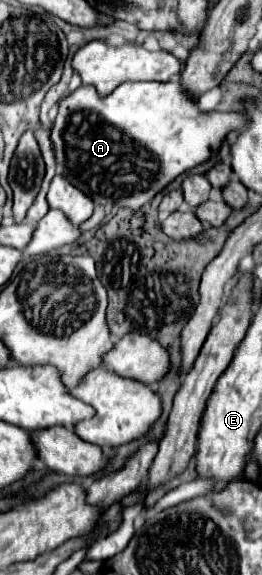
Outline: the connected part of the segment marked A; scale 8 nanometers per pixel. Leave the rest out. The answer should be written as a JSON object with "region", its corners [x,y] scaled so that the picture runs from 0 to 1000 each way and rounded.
{"region":[[[683,139],[477,143],[408,170],[385,170],[347,150],[309,150],[240,170],[225,177],[195,243],[218,268],[218,299],[324,334],[363,355],[447,355],[462,362],[531,365],[676,306],[805,278],[844,261],[859,240],[927,216],[935,198],[912,195],[767,195],[744,170],[683,146]]]}

